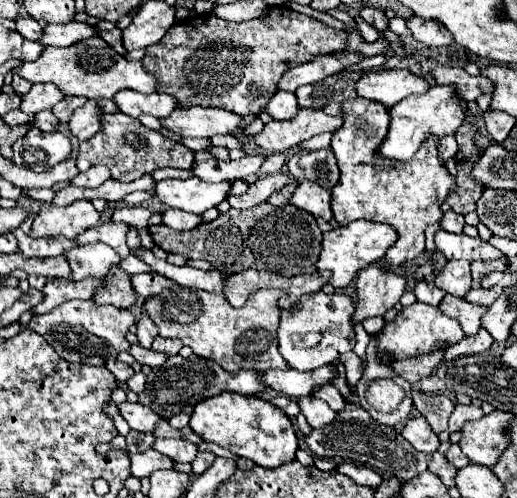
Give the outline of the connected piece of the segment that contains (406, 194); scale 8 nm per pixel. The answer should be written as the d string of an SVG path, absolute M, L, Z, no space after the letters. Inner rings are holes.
M357 97L345 101L341 111L345 123L331 141L341 171L337 185L331 189L333 215L339 225L365 219L395 227L399 239L385 253L385 261L391 265L405 265L425 251L425 227L441 221L441 203L455 189L455 179L441 165L439 139L431 137L423 141L419 151L407 161L383 159L383 155L379 155L379 143L387 137L387 127L391 123L389 109L383 107L383 103Z

